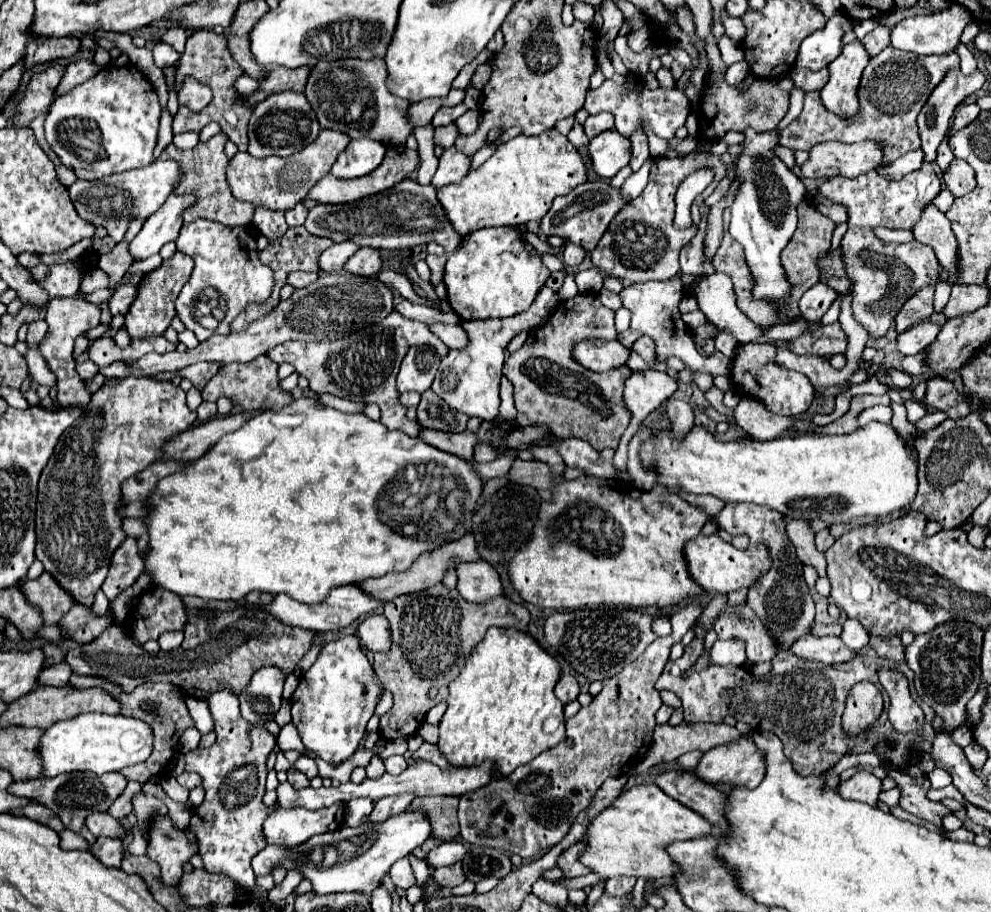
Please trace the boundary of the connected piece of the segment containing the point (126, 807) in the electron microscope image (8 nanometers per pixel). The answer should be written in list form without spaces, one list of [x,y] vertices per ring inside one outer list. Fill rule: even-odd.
[[[128,782],[128,786],[126,786],[126,790],[114,800],[114,804],[108,808],[108,814],[112,816],[112,818],[124,818],[124,816],[128,816],[130,812],[132,812],[132,804],[130,804],[130,796],[134,796],[134,792],[138,792],[138,788],[140,788],[140,784],[134,784],[134,782]]]

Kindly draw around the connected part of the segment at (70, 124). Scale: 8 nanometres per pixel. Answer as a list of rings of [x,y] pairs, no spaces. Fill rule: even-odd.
[[[128,64],[104,68],[84,84],[56,96],[48,108],[44,132],[50,148],[64,166],[72,168],[82,180],[96,180],[106,174],[148,166],[156,146],[158,124],[160,104],[156,90],[132,64]],[[76,152],[96,154],[92,160],[84,160]]]

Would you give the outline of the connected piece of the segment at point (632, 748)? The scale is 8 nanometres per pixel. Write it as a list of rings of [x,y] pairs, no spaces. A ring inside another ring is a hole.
[[[690,602],[676,610],[670,616],[672,634],[656,638],[638,660],[622,668],[620,674],[604,680],[602,692],[588,706],[582,706],[576,716],[566,720],[566,738],[558,746],[518,766],[510,776],[494,780],[478,792],[460,796],[458,822],[464,842],[494,846],[528,860],[566,836],[578,812],[590,804],[608,776],[632,772],[650,748],[656,726],[654,714],[662,706],[654,684],[670,660],[670,648],[698,622],[704,608],[704,602]]]

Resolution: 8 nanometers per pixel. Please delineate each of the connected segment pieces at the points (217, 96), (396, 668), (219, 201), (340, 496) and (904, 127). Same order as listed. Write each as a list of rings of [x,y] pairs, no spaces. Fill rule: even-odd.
[[[198,30],[194,32],[188,42],[186,42],[186,50],[180,58],[180,64],[178,68],[182,68],[182,72],[194,76],[196,80],[202,80],[202,84],[210,86],[212,92],[214,92],[214,98],[212,102],[198,114],[190,116],[190,112],[186,112],[186,108],[180,106],[178,114],[174,116],[174,124],[172,124],[172,130],[174,134],[182,134],[182,132],[200,132],[206,124],[210,122],[216,122],[220,124],[222,132],[238,146],[240,152],[246,152],[248,148],[248,134],[246,134],[246,128],[248,128],[248,120],[250,120],[250,112],[252,108],[242,108],[242,104],[234,104],[234,100],[238,100],[238,94],[234,90],[234,80],[240,78],[244,74],[244,70],[236,64],[236,60],[230,56],[230,52],[226,52],[226,38],[212,30]]]
[[[440,582],[428,590],[396,596],[390,600],[390,604],[386,602],[384,616],[390,622],[392,648],[386,654],[374,654],[374,670],[384,688],[394,696],[394,706],[380,718],[378,726],[378,732],[386,742],[416,734],[426,712],[438,702],[446,700],[448,684],[458,676],[466,656],[484,638],[490,626],[526,630],[530,622],[530,612],[504,596],[486,600],[482,604],[466,602],[466,606],[458,606],[458,602],[466,600],[462,600],[456,590],[450,590]],[[432,686],[438,688],[438,696],[428,700],[426,694]]]
[[[220,132],[220,136],[216,134],[206,144],[198,144],[192,150],[178,150],[174,144],[170,144],[162,152],[162,156],[160,156],[162,160],[174,160],[182,168],[182,176],[176,182],[174,192],[178,192],[178,194],[194,192],[198,196],[198,202],[184,212],[184,222],[194,222],[196,218],[206,218],[206,220],[218,220],[220,224],[226,224],[226,226],[250,224],[254,210],[250,210],[246,202],[234,200],[234,196],[230,196],[230,186],[226,184],[226,164],[228,164],[228,158],[224,154],[226,142],[228,142],[228,138]]]
[[[302,396],[294,404],[286,406],[282,412],[284,414],[304,414],[306,418],[296,428],[276,428],[276,426],[272,426],[271,422],[275,414],[274,411],[261,411],[252,418],[248,418],[242,424],[242,428],[238,428],[236,432],[222,436],[204,456],[200,456],[194,462],[188,462],[186,468],[174,472],[172,476],[166,476],[166,478],[158,480],[156,488],[146,498],[148,512],[144,516],[144,524],[146,524],[146,530],[148,530],[148,546],[150,546],[148,556],[144,560],[144,572],[152,578],[154,584],[158,584],[158,586],[162,586],[162,588],[166,588],[166,590],[170,590],[170,592],[174,592],[178,596],[198,596],[202,600],[242,600],[248,592],[260,590],[260,592],[270,592],[270,594],[286,592],[288,596],[292,596],[298,602],[318,604],[318,602],[322,602],[328,596],[328,592],[332,588],[354,584],[354,582],[360,582],[360,580],[366,580],[366,578],[378,578],[378,576],[388,574],[388,572],[402,572],[402,570],[410,568],[410,564],[422,552],[426,552],[430,548],[436,548],[438,544],[448,542],[450,538],[462,536],[466,530],[470,530],[470,526],[472,526],[472,514],[474,514],[474,508],[476,508],[476,500],[478,500],[478,496],[482,492],[482,478],[472,470],[472,462],[464,462],[458,456],[452,456],[448,452],[442,452],[442,450],[438,450],[438,448],[422,442],[420,438],[410,438],[404,432],[390,432],[386,426],[382,426],[380,422],[370,420],[364,414],[346,414],[346,412],[334,410],[330,406],[322,406],[316,398]],[[428,462],[436,462],[436,464],[446,466],[454,476],[462,478],[464,488],[466,488],[466,496],[462,500],[462,506],[464,506],[464,520],[468,520],[468,522],[458,524],[456,530],[450,536],[436,538],[434,542],[430,542],[430,540],[416,540],[416,538],[408,538],[408,536],[402,536],[402,534],[394,532],[388,524],[384,524],[380,520],[378,506],[376,506],[382,488],[394,476],[398,476],[408,464],[418,466],[418,464],[428,464]]]
[[[888,46],[874,60],[868,62],[862,74],[862,82],[858,88],[862,112],[858,112],[854,120],[840,120],[840,116],[834,116],[832,112],[828,114],[826,108],[822,108],[820,92],[810,92],[806,94],[802,114],[780,132],[778,144],[792,150],[810,150],[814,144],[826,140],[838,140],[846,144],[854,144],[856,140],[874,140],[884,150],[884,158],[880,164],[892,164],[892,160],[900,158],[902,154],[921,147],[916,116],[926,104],[938,80],[942,80],[942,76],[946,74],[946,70],[958,64],[960,58],[956,56],[956,52],[938,56],[918,56],[912,52],[898,52]]]

